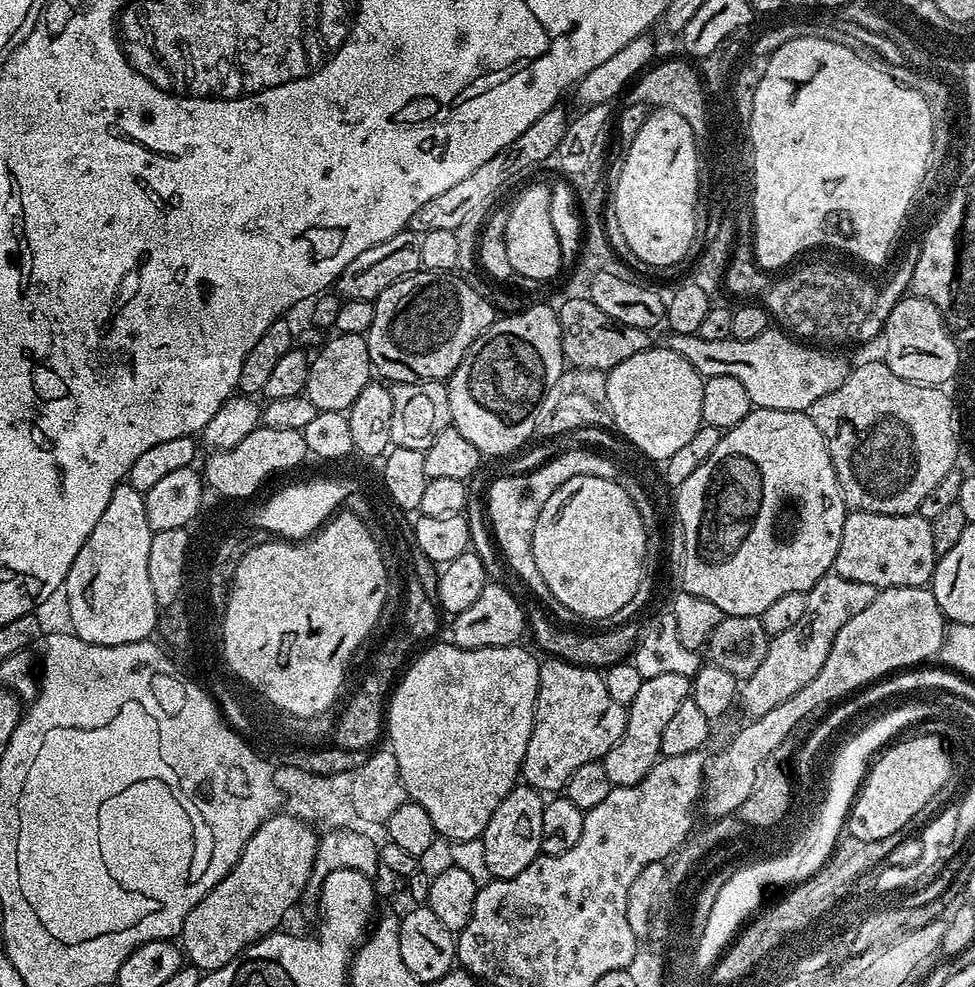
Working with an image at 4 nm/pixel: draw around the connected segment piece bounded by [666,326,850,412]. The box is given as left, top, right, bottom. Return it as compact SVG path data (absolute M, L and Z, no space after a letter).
M769 326L764 333L758 334L756 338L750 338L749 341L730 339L722 342L709 342L701 336L687 336L686 334L672 334L669 337L669 340L666 340L666 347L682 354L682 358L686 358L686 362L690 362L690 366L694 366L694 370L698 370L701 376L735 378L736 381L742 382L746 394L750 394L753 405L758 408L808 412L814 406L814 402L818 402L818 398L830 394L830 390L838 390L838 386L842 386L842 382L848 377L850 371L850 364L847 364L842 357L835 356L832 353L835 351L801 342L776 326Z

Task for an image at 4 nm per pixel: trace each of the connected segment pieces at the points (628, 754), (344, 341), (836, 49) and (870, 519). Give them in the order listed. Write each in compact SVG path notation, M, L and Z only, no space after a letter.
M658 674L655 678L646 678L638 689L634 702L626 706L626 730L622 738L610 751L604 755L602 761L606 775L613 786L634 786L650 774L650 770L661 759L662 730L670 723L670 718L677 712L678 706L686 702L692 694L692 682L682 674Z
M336 332L321 346L320 353L311 357L303 395L314 404L317 412L347 413L354 398L358 398L362 386L369 384L373 376L367 335Z
M814 35L796 36L794 40L786 42L786 46L782 46L782 51L776 52L776 72L768 70L768 84L760 84L760 116L753 117L752 124L752 140L758 141L758 218L751 220L750 227L754 233L754 249L755 261L760 268L765 270L773 270L772 268L780 268L783 264L791 265L799 252L804 252L807 248L837 248L840 252L849 252L856 260L861 260L864 264L884 264L888 260L888 255L892 252L892 247L896 244L896 239L900 236L900 227L904 224L904 219L908 216L908 211L912 208L912 199L916 196L916 191L920 188L920 183L924 180L924 175L930 172L928 167L928 159L932 153L932 111L926 102L926 98L916 88L909 86L907 83L899 84L894 77L888 72L883 72L876 64L871 64L864 56L859 56L855 47L847 44L839 44L833 40L826 38L818 38Z
M849 511L842 526L842 542L838 542L834 572L842 578L850 578L850 582L866 582L866 586L874 586L878 590L890 587L925 587L931 585L937 559L932 525L926 518L918 514L895 516Z

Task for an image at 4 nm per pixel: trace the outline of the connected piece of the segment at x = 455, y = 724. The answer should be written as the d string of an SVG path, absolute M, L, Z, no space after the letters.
M519 643L497 648L436 644L403 669L386 705L386 740L398 758L408 800L430 814L437 837L445 836L448 842L481 839L486 822L521 779L526 742L534 726L541 661L520 647Z

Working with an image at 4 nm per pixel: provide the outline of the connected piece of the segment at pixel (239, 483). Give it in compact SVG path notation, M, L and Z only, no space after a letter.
M259 426L228 451L213 451L202 467L202 479L209 489L228 500L244 500L252 496L275 472L296 468L310 453L303 432Z

